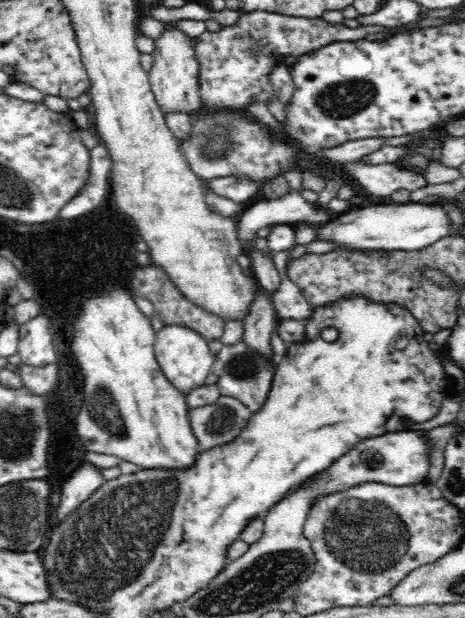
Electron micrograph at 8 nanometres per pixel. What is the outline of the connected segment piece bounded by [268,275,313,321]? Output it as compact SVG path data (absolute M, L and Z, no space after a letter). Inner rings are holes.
M286 275L281 276L280 286L268 292L280 319L307 319L313 311L304 293Z

